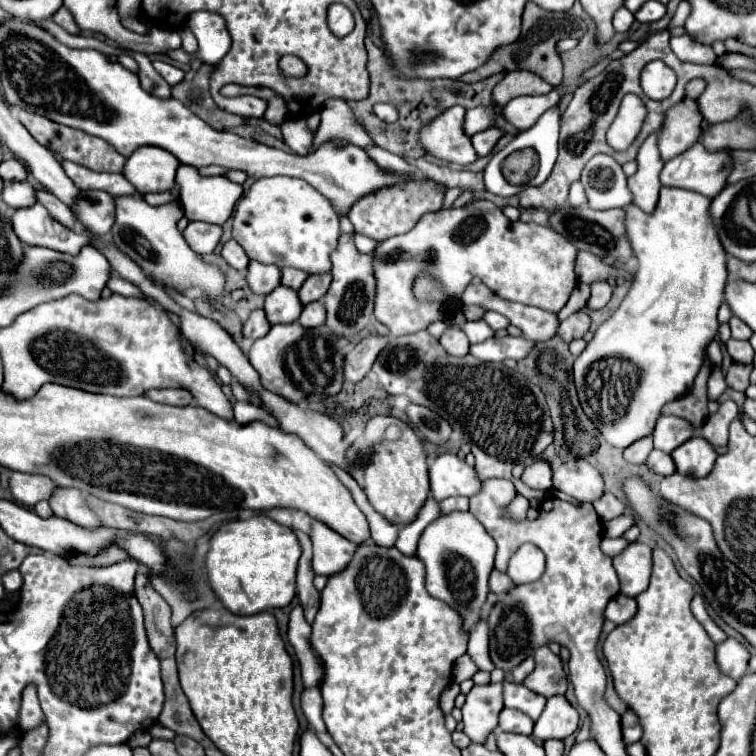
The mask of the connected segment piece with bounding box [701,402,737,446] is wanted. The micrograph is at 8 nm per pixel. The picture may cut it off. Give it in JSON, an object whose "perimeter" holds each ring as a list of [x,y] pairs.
{"perimeter":[[[723,402],[721,408],[723,410],[717,410],[713,416],[709,416],[701,428],[701,436],[709,438],[709,442],[713,442],[713,446],[727,446],[729,424],[737,416],[735,410],[725,410],[725,408],[737,408],[733,402]]]}

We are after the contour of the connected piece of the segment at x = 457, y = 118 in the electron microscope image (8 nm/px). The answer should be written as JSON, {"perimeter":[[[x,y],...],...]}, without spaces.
{"perimeter":[[[451,106],[425,122],[419,130],[419,146],[425,150],[425,154],[461,166],[475,162],[477,154],[471,146],[471,140],[461,130],[463,116],[463,106]]]}

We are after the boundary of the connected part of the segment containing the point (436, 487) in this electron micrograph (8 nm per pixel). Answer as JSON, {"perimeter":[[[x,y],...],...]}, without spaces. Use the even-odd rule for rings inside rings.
{"perimeter":[[[441,454],[429,468],[431,496],[441,502],[449,496],[473,496],[481,490],[477,472],[465,460],[455,454]]]}

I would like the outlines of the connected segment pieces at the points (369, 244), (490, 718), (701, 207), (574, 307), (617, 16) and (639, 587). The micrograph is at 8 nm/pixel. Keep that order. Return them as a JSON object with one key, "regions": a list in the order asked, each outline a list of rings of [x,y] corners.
{"regions":[[[[353,232],[353,240],[355,240],[355,246],[357,246],[357,250],[361,254],[371,254],[375,250],[375,246],[377,246],[375,240],[371,240],[367,236],[361,236],[361,234],[355,234],[355,232]]],[[[487,684],[473,686],[461,708],[463,712],[463,732],[473,740],[483,744],[487,734],[497,726],[497,716],[503,708],[503,686]]],[[[661,188],[661,196],[653,214],[641,212],[635,204],[625,208],[625,230],[639,268],[619,310],[597,328],[593,340],[573,364],[573,378],[583,412],[615,448],[623,450],[633,442],[653,434],[653,426],[661,416],[661,408],[667,402],[685,396],[685,392],[693,388],[693,380],[705,362],[705,350],[717,334],[717,308],[723,302],[727,268],[725,250],[713,230],[713,224],[709,222],[709,204],[711,200],[697,192]]],[[[579,284],[579,286],[571,292],[571,298],[569,298],[569,302],[565,304],[565,308],[559,310],[559,314],[557,314],[559,322],[563,322],[565,318],[569,318],[573,312],[581,310],[581,308],[587,304],[587,298],[589,298],[589,286],[587,286],[587,284]]],[[[621,6],[621,8],[617,8],[617,12],[613,14],[613,28],[617,30],[617,32],[627,32],[629,28],[631,28],[631,24],[633,24],[633,14],[625,8],[625,6]]],[[[631,542],[623,552],[613,556],[613,566],[619,574],[621,594],[639,596],[651,576],[651,548],[641,542]]]]}

